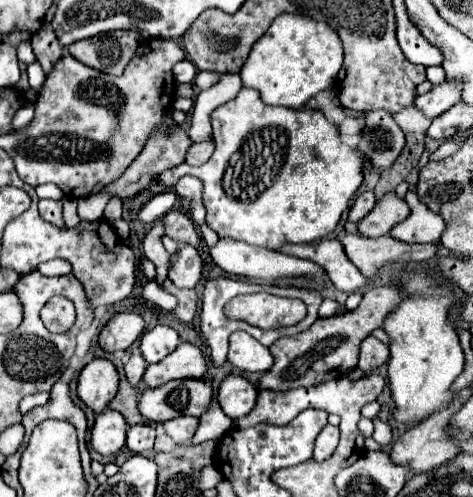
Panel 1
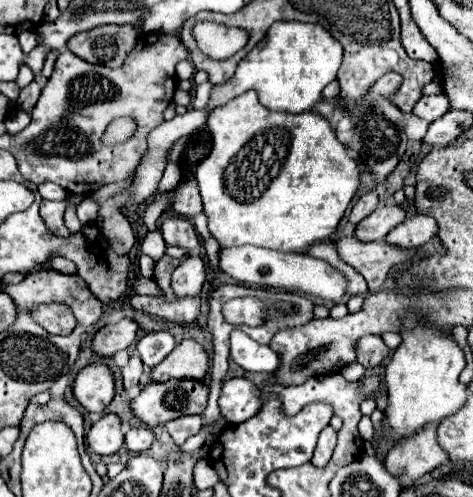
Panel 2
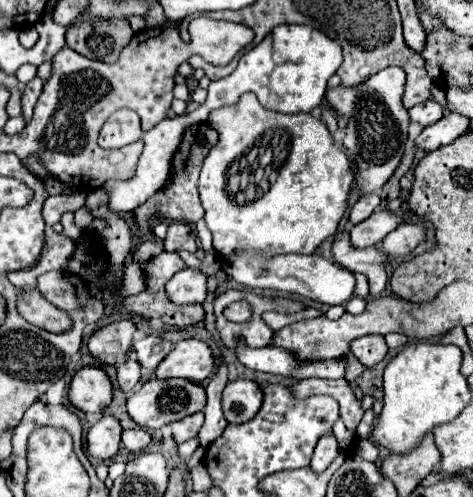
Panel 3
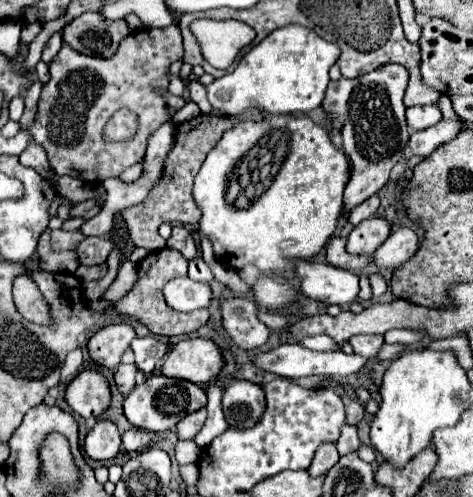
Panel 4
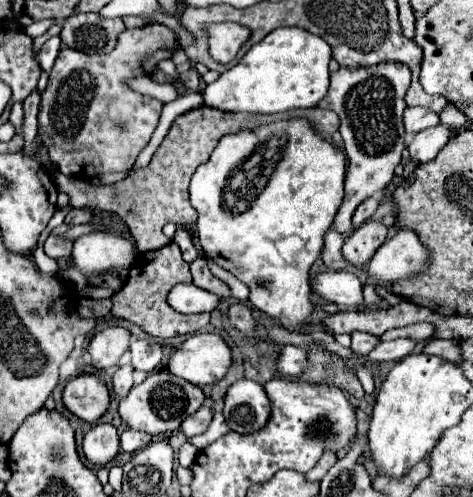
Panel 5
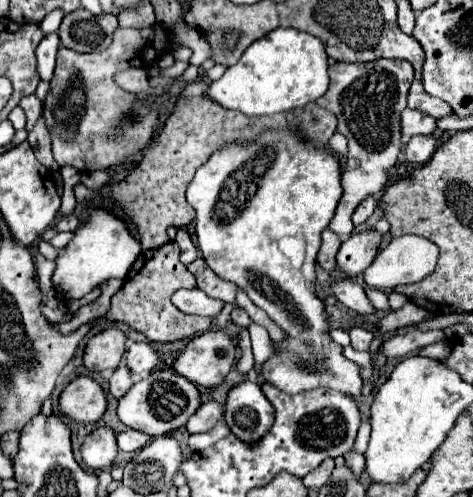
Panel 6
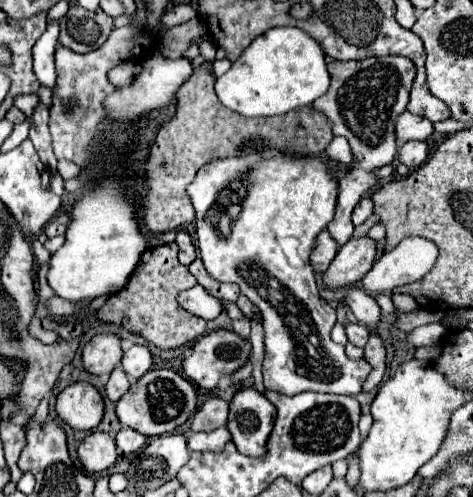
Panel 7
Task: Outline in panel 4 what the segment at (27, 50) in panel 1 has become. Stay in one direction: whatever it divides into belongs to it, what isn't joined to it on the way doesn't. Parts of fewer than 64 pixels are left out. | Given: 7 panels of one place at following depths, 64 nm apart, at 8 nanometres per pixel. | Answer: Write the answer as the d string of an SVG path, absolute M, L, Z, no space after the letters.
M34 22L34 24L24 24L22 26L22 36L20 36L20 42L22 44L26 44L26 46L30 46L30 42L40 34L40 30L42 30L42 24L40 22Z

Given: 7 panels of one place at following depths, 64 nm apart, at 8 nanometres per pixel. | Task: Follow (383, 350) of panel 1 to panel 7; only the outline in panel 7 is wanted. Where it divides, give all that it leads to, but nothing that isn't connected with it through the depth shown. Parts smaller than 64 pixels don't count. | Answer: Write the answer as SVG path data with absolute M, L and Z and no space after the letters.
M350 324L350 326L346 326L346 334L348 334L348 342L354 344L354 346L358 346L358 348L364 348L366 342L368 342L368 336L370 336L368 328L362 326L362 324Z

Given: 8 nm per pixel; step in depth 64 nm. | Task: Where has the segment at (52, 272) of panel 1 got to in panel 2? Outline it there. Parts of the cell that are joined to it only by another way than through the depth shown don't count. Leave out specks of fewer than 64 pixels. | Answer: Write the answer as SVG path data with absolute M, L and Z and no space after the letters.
M62 257L53 258L50 268L64 274L74 274L77 271L74 262Z

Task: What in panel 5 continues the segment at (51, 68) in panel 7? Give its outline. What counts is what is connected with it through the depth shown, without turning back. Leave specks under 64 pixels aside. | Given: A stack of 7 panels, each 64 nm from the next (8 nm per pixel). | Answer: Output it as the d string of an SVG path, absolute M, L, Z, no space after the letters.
M60 36L50 38L50 40L42 46L38 60L40 60L40 66L42 66L46 72L52 68L52 64L54 64L58 52L60 52Z

